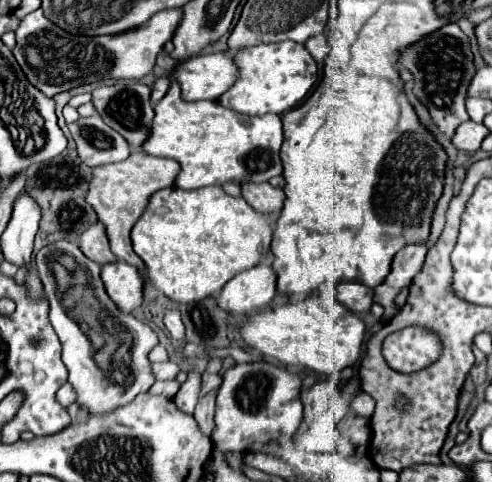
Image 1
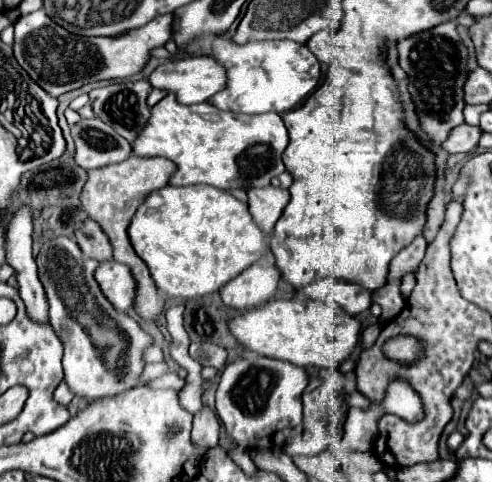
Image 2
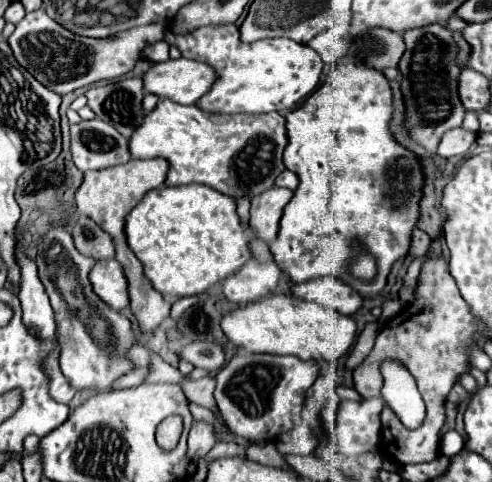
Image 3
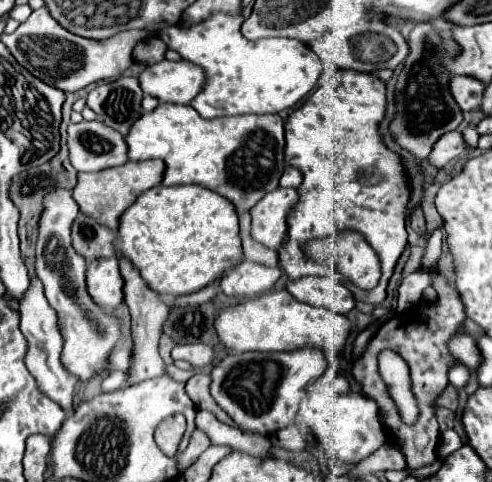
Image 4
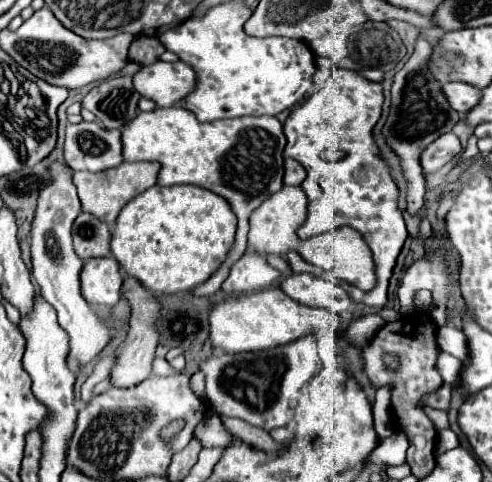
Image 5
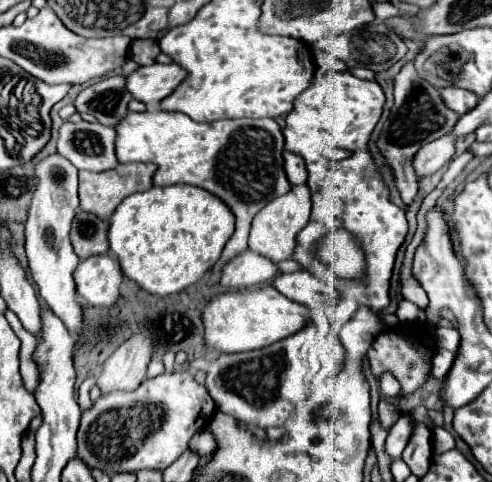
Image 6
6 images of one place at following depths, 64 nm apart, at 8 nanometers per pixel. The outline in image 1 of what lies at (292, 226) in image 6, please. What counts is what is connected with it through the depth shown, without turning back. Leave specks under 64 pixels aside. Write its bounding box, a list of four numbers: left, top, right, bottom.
[242,184,284,212]

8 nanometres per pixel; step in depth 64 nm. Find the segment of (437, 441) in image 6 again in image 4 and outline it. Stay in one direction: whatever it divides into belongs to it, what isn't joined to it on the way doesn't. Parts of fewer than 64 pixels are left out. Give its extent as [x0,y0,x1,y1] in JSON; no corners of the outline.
[438,430,462,458]

